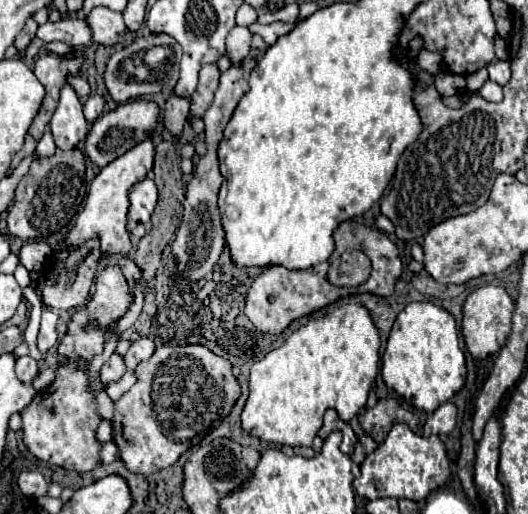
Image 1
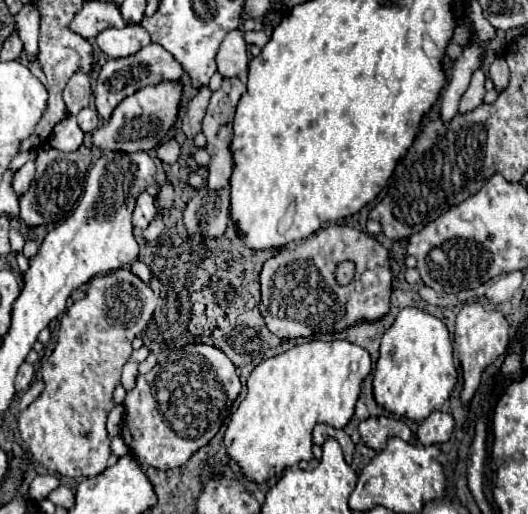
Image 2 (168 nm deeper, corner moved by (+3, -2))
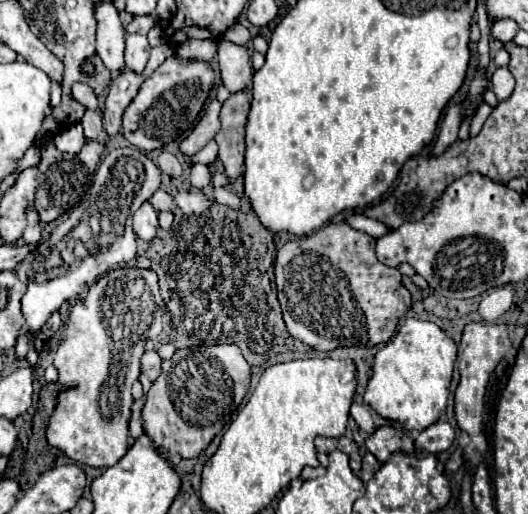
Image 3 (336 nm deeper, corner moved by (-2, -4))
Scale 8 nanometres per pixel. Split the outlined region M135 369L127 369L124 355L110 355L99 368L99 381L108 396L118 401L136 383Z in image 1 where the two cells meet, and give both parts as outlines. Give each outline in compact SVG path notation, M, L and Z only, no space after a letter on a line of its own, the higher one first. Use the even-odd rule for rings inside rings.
M114 354L110 355L99 368L99 381L103 389L108 387L111 383L118 382L127 372L124 355Z
M127 369L127 372L118 382L111 383L104 391L113 401L118 401L122 394L125 394L136 383L136 380L135 369Z

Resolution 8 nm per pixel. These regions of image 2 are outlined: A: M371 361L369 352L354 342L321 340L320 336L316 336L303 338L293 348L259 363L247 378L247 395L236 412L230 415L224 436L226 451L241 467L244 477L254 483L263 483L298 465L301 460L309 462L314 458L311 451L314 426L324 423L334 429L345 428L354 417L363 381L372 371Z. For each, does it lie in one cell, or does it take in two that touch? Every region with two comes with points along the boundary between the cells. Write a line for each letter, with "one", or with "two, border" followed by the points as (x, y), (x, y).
A: one

